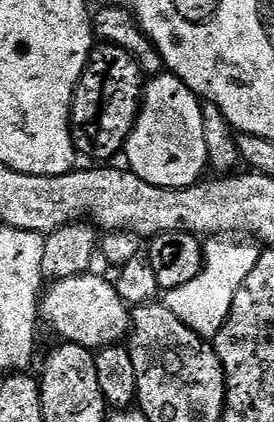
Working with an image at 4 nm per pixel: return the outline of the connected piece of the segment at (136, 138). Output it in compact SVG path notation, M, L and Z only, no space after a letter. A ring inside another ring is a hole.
M161 73L147 80L144 97L140 105L140 115L126 144L127 166L142 181L159 187L191 187L201 182L203 171L208 167L206 137L202 137L201 100L171 73Z

